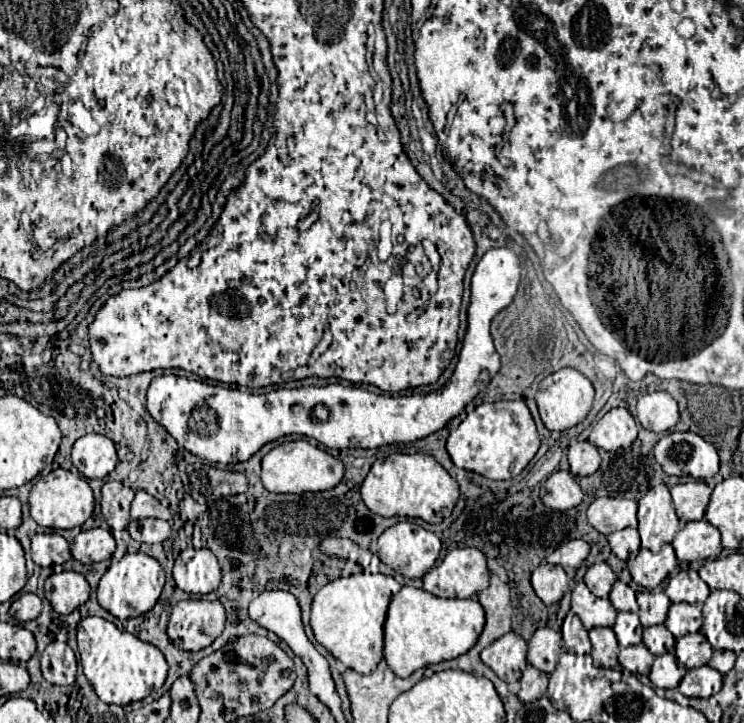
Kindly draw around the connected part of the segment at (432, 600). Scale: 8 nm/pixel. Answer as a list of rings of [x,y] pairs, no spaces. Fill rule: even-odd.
[[[403,586],[389,604],[385,620],[383,658],[397,678],[407,678],[419,668],[453,660],[465,654],[477,642],[485,626],[485,614],[477,598],[443,600],[421,588]]]

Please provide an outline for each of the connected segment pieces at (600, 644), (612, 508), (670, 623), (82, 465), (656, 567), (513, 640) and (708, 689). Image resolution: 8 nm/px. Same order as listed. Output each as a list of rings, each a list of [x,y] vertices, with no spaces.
[[[593,628],[589,632],[593,650],[593,664],[601,668],[615,668],[617,666],[617,654],[619,654],[619,644],[615,638],[615,632],[611,628]]]
[[[622,496],[595,498],[587,510],[587,520],[605,536],[623,528],[637,528],[637,502]]]
[[[687,602],[671,604],[671,608],[667,612],[665,626],[675,638],[681,638],[681,636],[691,634],[691,632],[699,632],[699,628],[703,626],[701,606],[693,606]]]
[[[85,434],[73,444],[73,466],[89,480],[103,480],[117,466],[117,450],[103,434]]]
[[[665,544],[657,554],[647,548],[641,548],[627,560],[627,566],[633,576],[633,582],[647,590],[653,590],[677,570],[677,558],[671,544]]]
[[[509,632],[503,638],[499,638],[493,644],[489,644],[481,652],[481,660],[503,682],[513,684],[513,682],[517,682],[521,678],[521,672],[527,666],[525,654],[527,654],[527,642],[519,634]]]
[[[701,666],[687,670],[683,680],[679,682],[679,692],[687,698],[711,698],[721,690],[723,676],[711,666]]]

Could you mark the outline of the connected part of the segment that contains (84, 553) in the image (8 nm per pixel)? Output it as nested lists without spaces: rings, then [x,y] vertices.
[[[93,528],[87,532],[79,532],[71,544],[71,554],[81,564],[95,564],[111,558],[115,552],[115,540],[109,530]]]

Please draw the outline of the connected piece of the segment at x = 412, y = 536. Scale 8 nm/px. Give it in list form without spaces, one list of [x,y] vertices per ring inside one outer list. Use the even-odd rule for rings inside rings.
[[[399,522],[399,524],[387,528],[379,538],[379,550],[377,550],[379,558],[389,568],[393,568],[395,572],[399,572],[411,580],[423,578],[435,566],[439,552],[441,552],[441,540],[433,532],[417,526],[415,522]]]

